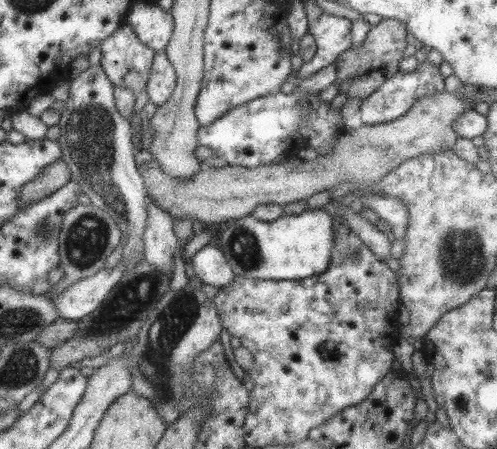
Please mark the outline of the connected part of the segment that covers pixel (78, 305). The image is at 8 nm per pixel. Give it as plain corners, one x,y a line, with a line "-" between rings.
119,261
113,268
101,268
93,275
78,279
71,285
66,287
55,299
52,300
53,307
56,311
56,317
61,319
78,320
91,313
104,299
105,296
112,290
112,287
121,279
125,273
124,263

